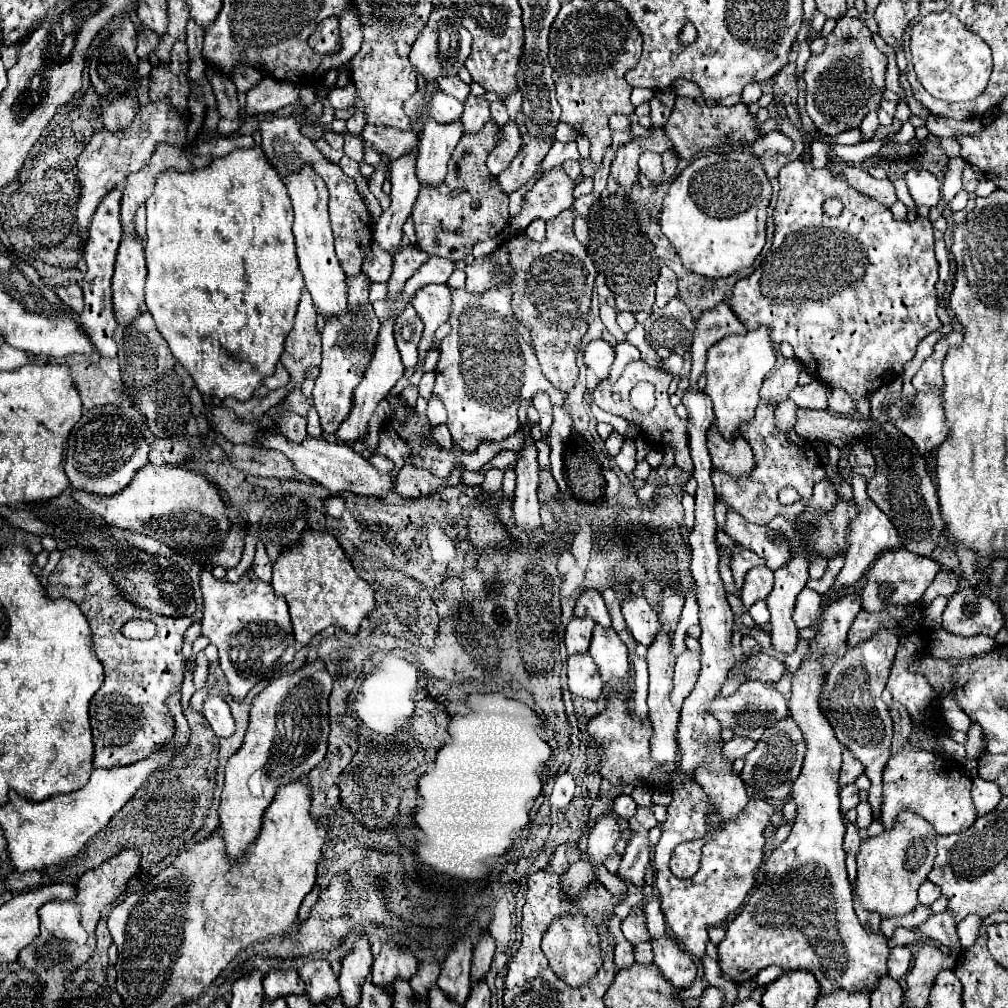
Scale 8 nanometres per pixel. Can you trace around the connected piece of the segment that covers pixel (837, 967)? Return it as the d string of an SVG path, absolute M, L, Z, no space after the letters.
M845 595L837 601L833 601L821 617L817 637L813 647L817 649L807 661L801 663L793 677L793 693L789 699L789 711L791 717L797 721L797 725L803 731L803 739L807 743L807 753L803 761L801 775L793 783L793 799L797 803L797 817L793 823L793 829L789 837L771 853L771 857L763 865L763 881L759 887L751 893L749 901L745 903L743 911L727 923L725 939L717 945L719 951L719 967L725 975L729 975L735 983L751 981L763 967L777 965L785 971L809 971L815 975L821 995L833 993L837 989L847 991L873 991L881 977L887 975L887 957L889 957L889 945L885 935L881 933L867 933L853 909L853 887L847 879L845 869L845 849L843 849L843 835L845 835L845 821L839 811L839 769L841 769L841 743L835 739L835 733L827 719L819 711L819 691L823 685L823 671L821 663L817 659L823 653L835 653L841 655L847 647L847 631L855 619L855 615L861 611L859 595Z

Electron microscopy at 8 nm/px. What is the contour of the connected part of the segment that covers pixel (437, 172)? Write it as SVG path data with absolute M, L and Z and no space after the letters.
M429 119L421 133L421 147L417 147L417 179L423 187L441 185L445 181L447 163L461 139L461 121L441 125Z

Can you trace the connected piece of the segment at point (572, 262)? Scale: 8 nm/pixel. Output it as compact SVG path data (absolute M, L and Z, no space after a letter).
M565 209L555 219L547 221L545 241L535 243L525 233L517 233L509 237L493 255L477 257L471 265L465 267L467 273L467 291L473 295L481 295L489 289L495 289L501 283L501 269L507 265L513 269L513 277L509 277L509 289L513 293L511 305L515 317L525 325L533 337L535 353L541 363L543 375L563 393L571 393L579 369L577 369L577 351L581 339L587 331L585 315L591 303L591 291L595 281L595 265L587 257L585 247L573 235L573 221L577 211Z

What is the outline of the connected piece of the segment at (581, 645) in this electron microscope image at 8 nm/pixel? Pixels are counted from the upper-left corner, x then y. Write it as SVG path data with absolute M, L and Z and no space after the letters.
M577 617L571 619L571 623L567 625L567 631L565 631L567 655L581 655L581 653L589 651L593 627L595 627L593 619L577 619Z

